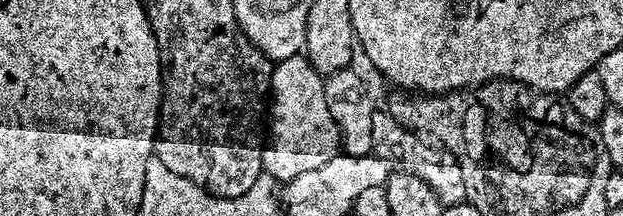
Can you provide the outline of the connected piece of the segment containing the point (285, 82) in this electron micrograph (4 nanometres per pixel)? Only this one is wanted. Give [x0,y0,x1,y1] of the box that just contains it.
[261,58,327,182]

